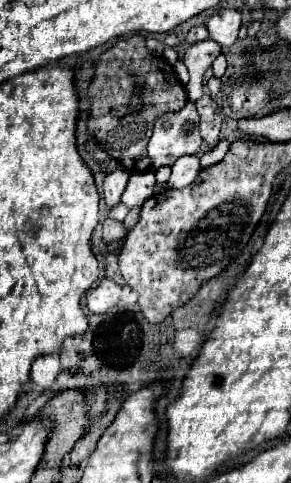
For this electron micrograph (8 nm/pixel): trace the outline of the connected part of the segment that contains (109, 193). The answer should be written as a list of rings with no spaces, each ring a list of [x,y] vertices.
[[[116,168],[114,172],[110,172],[104,178],[104,202],[108,204],[108,208],[112,208],[120,202],[120,196],[126,188],[128,178],[130,178],[130,172],[124,168]]]

